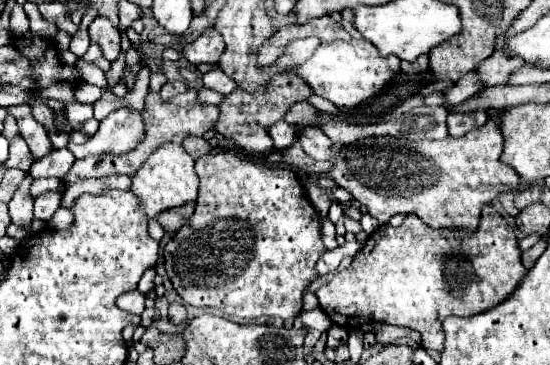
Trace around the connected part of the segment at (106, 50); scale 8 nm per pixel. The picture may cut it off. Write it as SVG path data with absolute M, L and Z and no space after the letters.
M95 18L91 22L91 42L99 44L103 56L113 62L121 54L121 34L111 26L107 18Z

